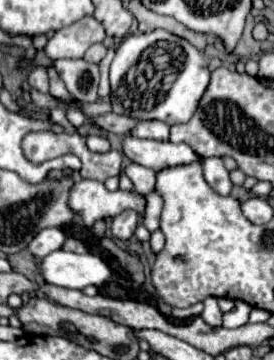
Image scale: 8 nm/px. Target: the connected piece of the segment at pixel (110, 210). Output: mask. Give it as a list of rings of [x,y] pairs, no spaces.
[[[79,181],[71,187],[69,207],[79,215],[85,227],[105,217],[117,217],[119,213],[133,209],[139,215],[145,213],[145,195],[137,191],[107,191],[99,181]]]

